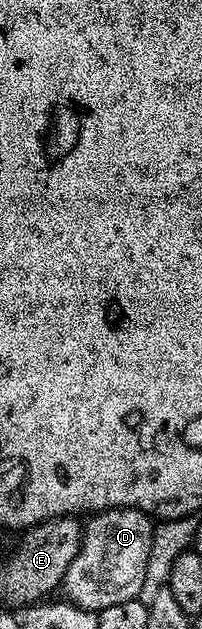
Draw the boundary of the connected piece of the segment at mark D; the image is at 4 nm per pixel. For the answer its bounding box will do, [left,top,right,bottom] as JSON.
[61,509,156,611]

